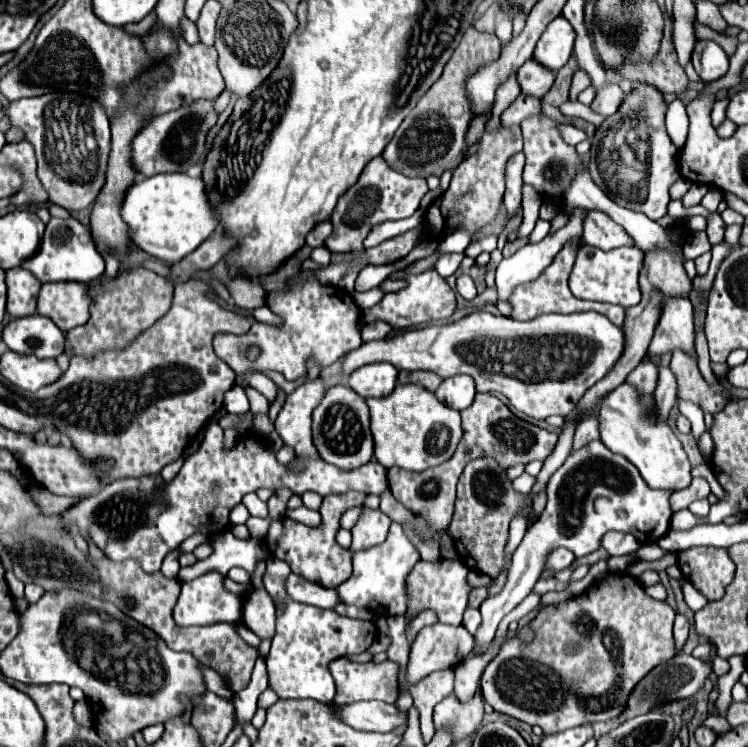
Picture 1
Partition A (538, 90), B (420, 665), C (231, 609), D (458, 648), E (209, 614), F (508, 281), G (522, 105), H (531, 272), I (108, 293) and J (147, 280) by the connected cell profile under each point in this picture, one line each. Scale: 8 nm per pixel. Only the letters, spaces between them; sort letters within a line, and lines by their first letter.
A
B D
C E
F H
G
I J

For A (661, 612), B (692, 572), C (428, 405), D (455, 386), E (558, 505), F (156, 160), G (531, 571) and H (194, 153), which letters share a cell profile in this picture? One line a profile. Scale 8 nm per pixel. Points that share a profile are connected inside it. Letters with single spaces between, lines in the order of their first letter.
A
B
C
D
E G
F H

